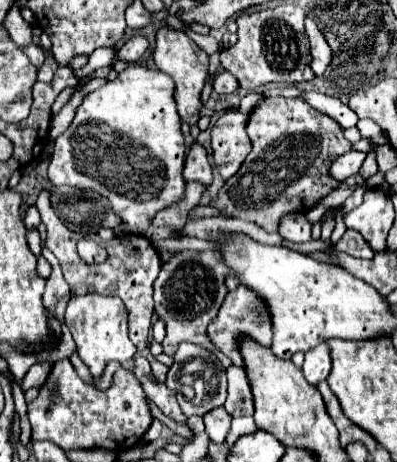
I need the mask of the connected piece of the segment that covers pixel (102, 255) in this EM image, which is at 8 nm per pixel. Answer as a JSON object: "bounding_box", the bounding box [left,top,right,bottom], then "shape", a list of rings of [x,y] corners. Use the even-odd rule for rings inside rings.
{"bounding_box":[78,239,106,263],"shape":[[[82,239],[78,243],[78,255],[88,263],[102,263],[102,259],[106,259],[106,251],[90,239]]]}

